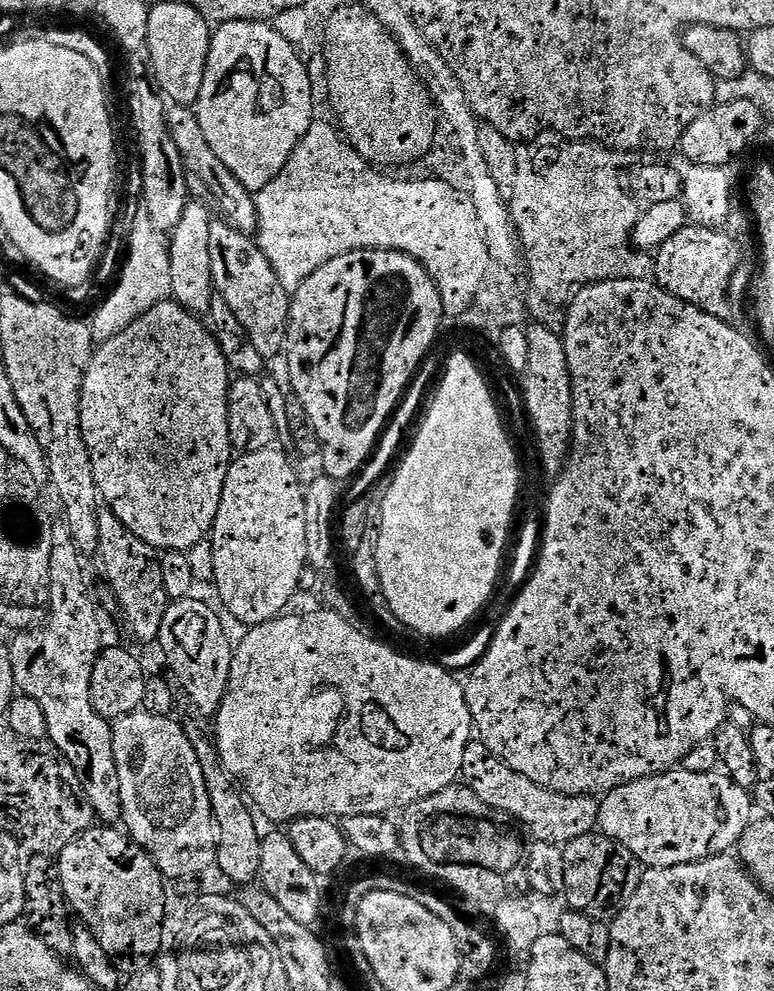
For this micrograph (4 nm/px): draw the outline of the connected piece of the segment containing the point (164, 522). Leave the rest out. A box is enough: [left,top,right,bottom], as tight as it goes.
[80,300,234,553]

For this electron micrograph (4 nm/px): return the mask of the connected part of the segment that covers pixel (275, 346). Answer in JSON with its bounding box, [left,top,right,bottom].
[210,220,291,360]

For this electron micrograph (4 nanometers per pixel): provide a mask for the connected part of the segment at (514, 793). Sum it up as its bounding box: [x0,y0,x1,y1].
[460,738,601,846]

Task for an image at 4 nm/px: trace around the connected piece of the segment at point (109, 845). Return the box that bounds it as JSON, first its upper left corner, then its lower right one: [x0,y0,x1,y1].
[58,826,168,962]

